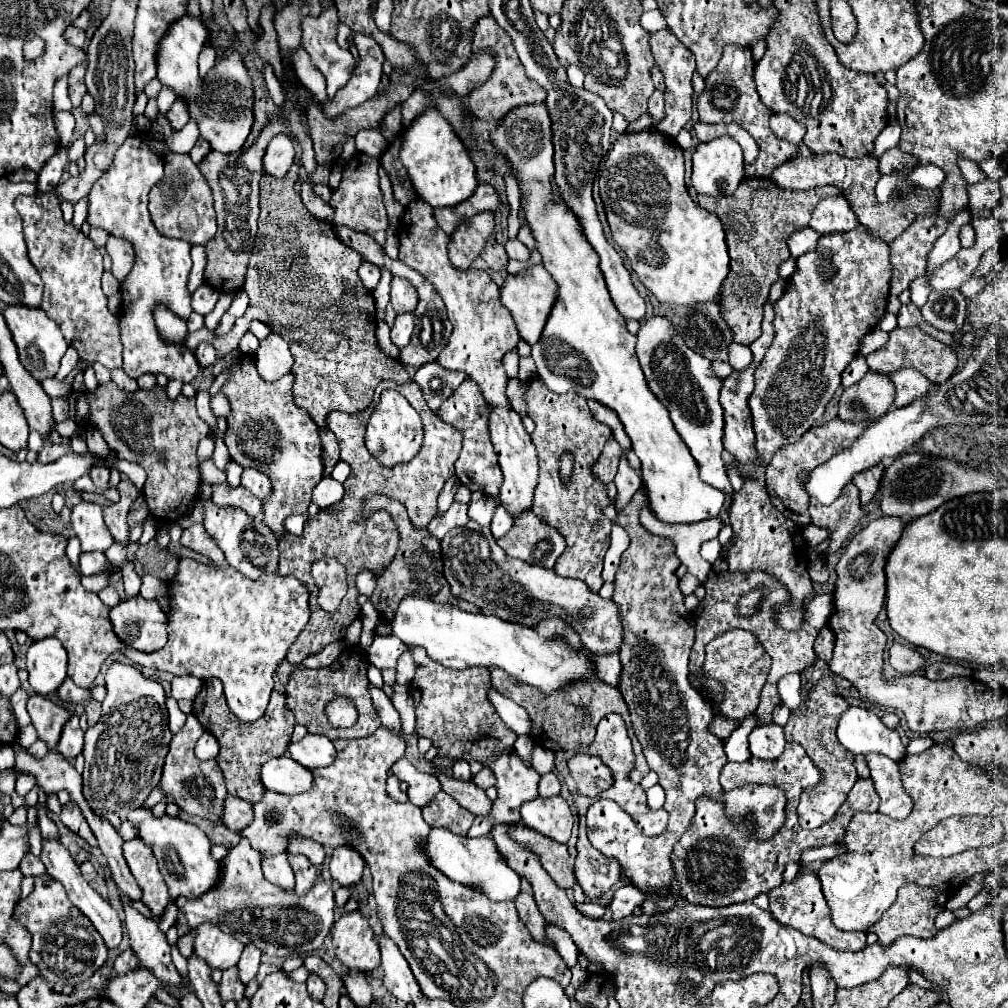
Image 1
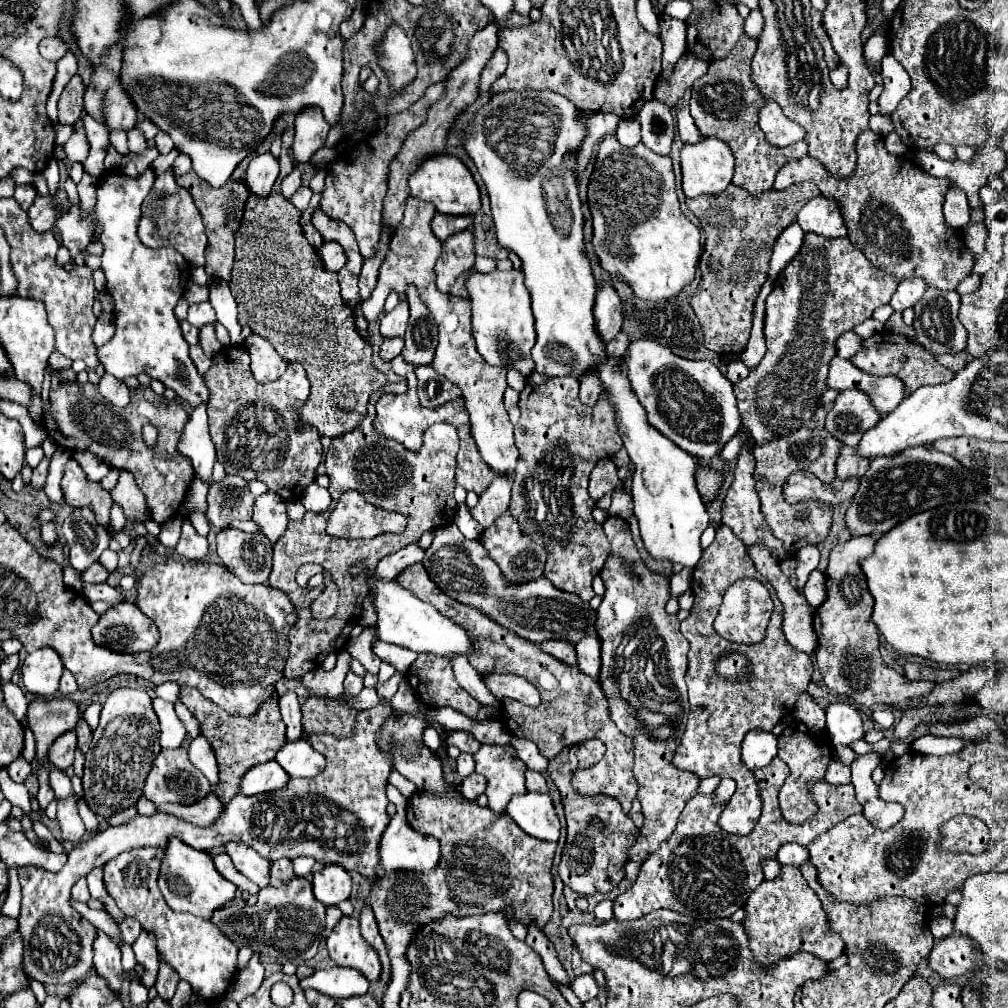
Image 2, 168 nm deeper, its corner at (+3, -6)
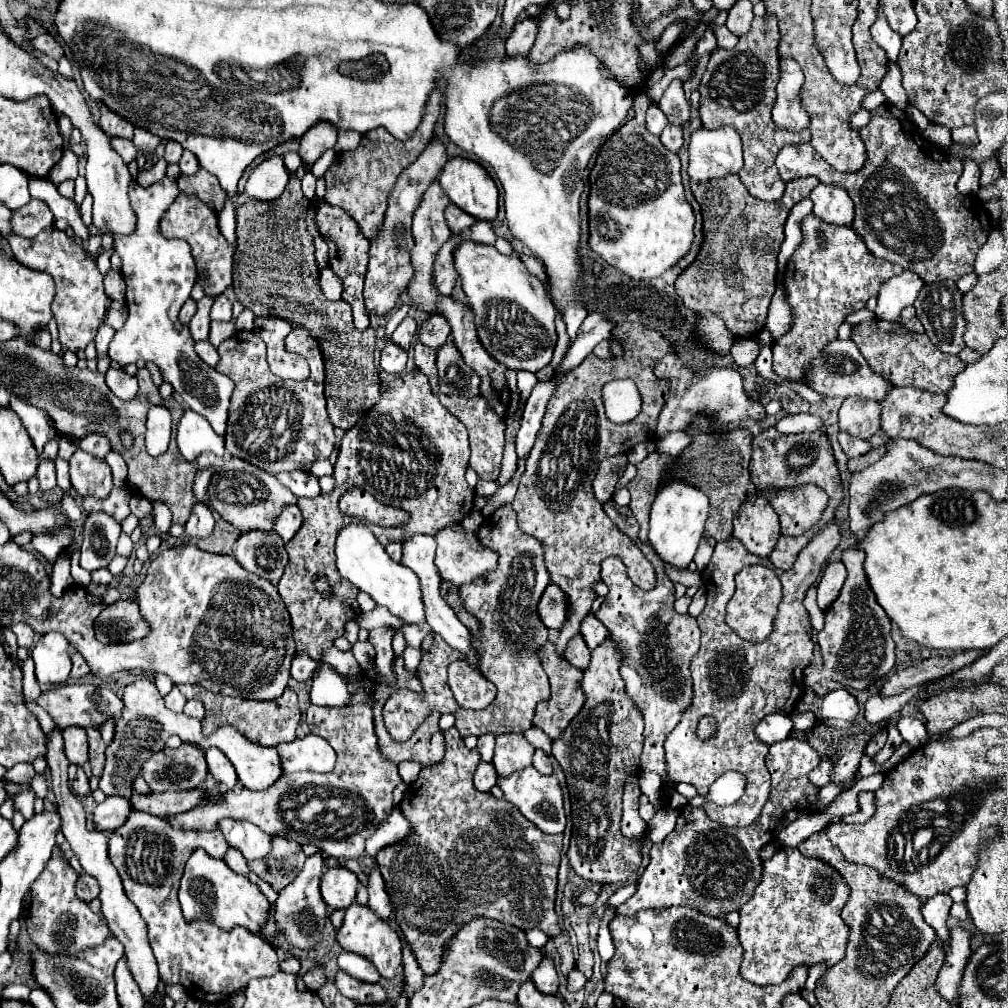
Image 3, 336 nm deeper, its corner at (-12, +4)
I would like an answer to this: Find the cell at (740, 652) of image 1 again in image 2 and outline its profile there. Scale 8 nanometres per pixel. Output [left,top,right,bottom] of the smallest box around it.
[716,655,746,677]

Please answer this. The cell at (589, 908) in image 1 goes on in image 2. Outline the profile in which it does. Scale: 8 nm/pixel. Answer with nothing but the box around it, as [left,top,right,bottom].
[594,899,614,921]

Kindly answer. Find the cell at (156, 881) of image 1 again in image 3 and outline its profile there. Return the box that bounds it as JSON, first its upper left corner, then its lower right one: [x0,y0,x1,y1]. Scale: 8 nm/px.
[109,813,279,1003]

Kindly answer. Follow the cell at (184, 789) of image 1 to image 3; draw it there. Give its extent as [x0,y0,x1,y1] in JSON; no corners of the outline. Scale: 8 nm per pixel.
[143,743,207,793]

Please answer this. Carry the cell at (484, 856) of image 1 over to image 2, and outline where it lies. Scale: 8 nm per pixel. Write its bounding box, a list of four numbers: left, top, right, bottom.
[380,785,440,873]

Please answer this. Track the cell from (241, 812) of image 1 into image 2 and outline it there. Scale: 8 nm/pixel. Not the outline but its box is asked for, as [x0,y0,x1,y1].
[156,793,222,825]

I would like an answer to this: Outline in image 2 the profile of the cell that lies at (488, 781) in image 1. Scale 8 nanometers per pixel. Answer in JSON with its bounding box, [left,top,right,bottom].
[460,773,486,801]

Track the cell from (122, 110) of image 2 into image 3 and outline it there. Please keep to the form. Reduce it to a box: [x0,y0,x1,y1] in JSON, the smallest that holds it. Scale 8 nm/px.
[99,105,135,139]

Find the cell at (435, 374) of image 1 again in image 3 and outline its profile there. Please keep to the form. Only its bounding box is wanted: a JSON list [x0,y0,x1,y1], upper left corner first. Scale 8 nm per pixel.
[437,341,479,395]

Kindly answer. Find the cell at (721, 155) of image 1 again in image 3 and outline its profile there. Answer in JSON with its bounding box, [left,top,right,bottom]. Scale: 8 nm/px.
[689,127,743,183]

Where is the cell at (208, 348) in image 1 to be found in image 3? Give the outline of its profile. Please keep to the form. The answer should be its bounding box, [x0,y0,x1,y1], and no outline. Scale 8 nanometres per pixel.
[195,341,219,367]

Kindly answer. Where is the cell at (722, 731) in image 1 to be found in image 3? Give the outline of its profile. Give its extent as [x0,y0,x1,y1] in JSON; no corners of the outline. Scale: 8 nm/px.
[665,521,841,827]

